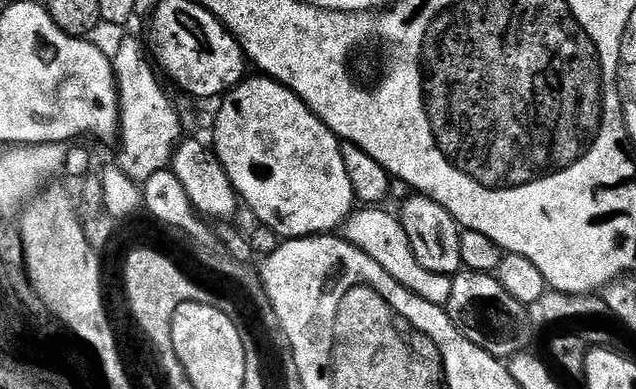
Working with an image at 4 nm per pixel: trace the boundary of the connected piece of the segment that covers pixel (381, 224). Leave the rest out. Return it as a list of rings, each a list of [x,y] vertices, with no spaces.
[[[382,208],[355,209],[344,223],[346,241],[351,242],[358,250],[362,250],[372,260],[376,260],[376,264],[380,264],[380,268],[384,268],[384,272],[391,274],[407,290],[419,294],[433,306],[445,307],[450,301],[452,292],[451,279],[445,274],[437,274],[422,268],[417,263],[401,221],[395,215],[393,218],[388,211],[378,209]]]

